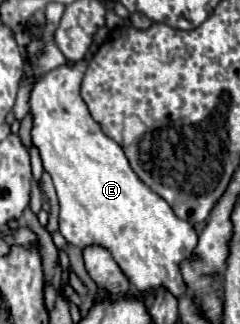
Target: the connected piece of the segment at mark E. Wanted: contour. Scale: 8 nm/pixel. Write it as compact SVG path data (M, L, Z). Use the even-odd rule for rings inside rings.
M87 60L75 66L65 64L47 72L39 78L39 82L33 84L29 100L33 112L33 144L39 148L43 168L51 174L59 196L59 232L69 244L77 248L85 248L91 244L105 246L141 296L147 296L149 292L165 286L165 290L179 298L187 292L181 274L181 262L191 260L195 256L193 250L197 246L199 234L191 222L177 218L171 206L159 194L153 194L153 190L149 190L149 186L145 186L145 182L137 178L121 146L113 142L109 136L105 136L99 124L91 118L83 98L79 96L79 86L85 68Z

